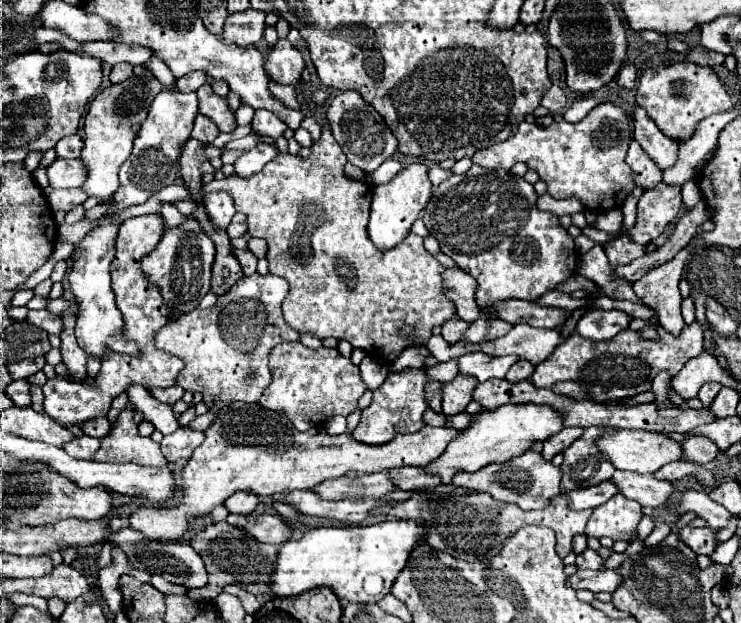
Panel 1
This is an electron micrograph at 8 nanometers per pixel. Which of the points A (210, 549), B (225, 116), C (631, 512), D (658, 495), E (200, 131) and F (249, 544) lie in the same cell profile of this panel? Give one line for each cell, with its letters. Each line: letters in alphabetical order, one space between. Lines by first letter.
A F
B
C
D
E

